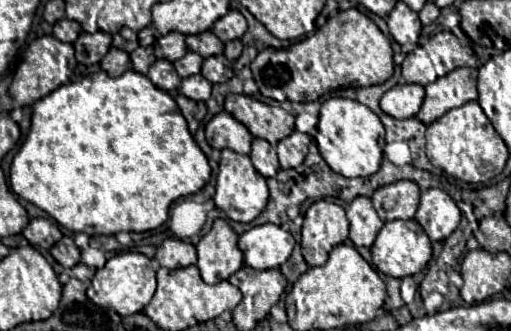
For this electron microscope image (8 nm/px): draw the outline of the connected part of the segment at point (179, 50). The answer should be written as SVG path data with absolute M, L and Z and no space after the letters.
M170 32L166 36L160 36L154 44L154 50L156 50L156 58L164 58L170 62L182 58L188 52L184 44L184 34L180 32Z

